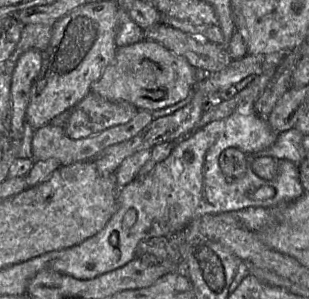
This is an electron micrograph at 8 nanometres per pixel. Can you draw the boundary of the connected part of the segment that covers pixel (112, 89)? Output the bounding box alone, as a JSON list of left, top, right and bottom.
[91,39,197,112]

